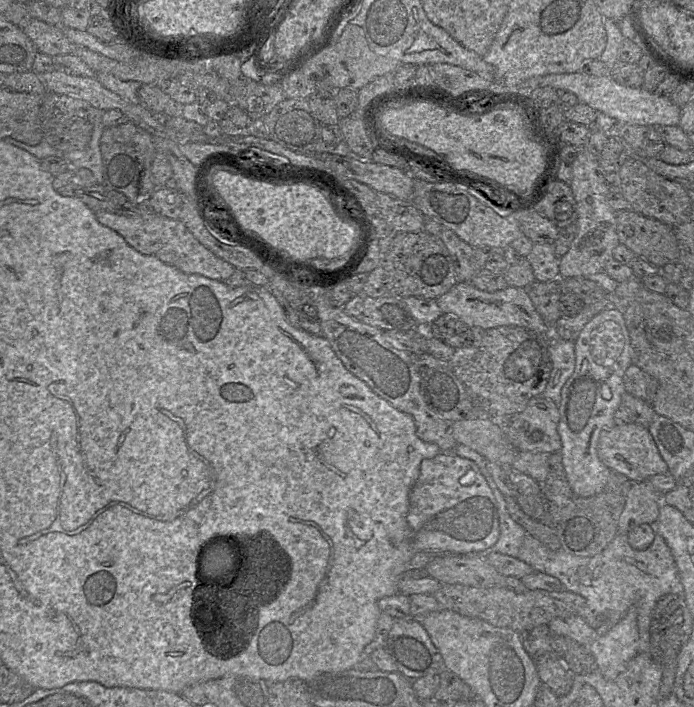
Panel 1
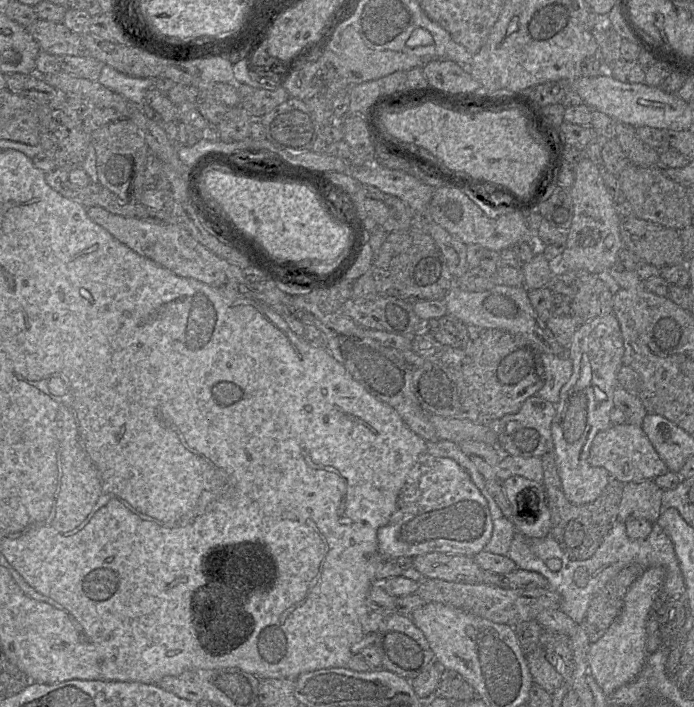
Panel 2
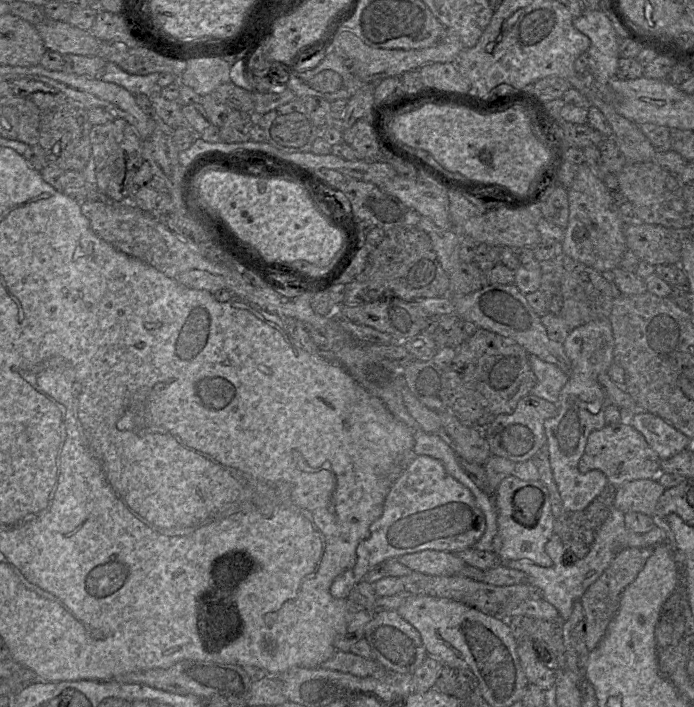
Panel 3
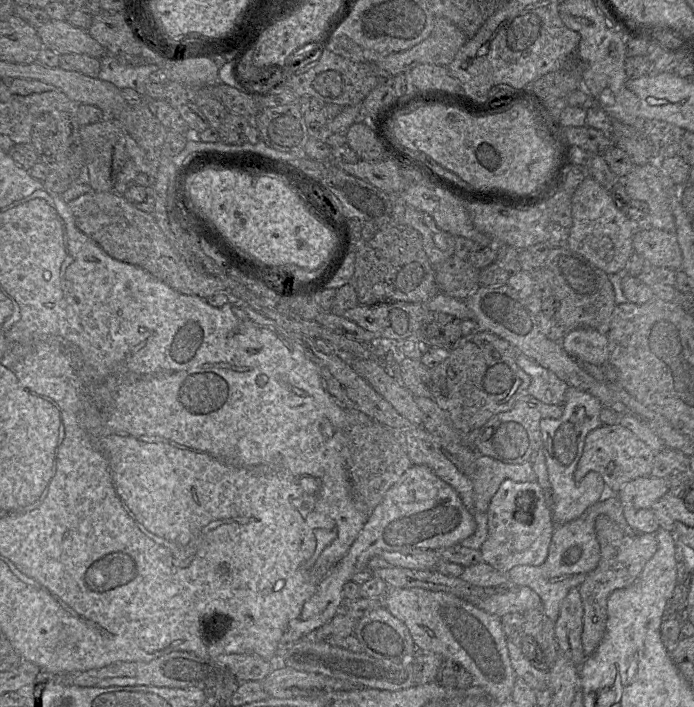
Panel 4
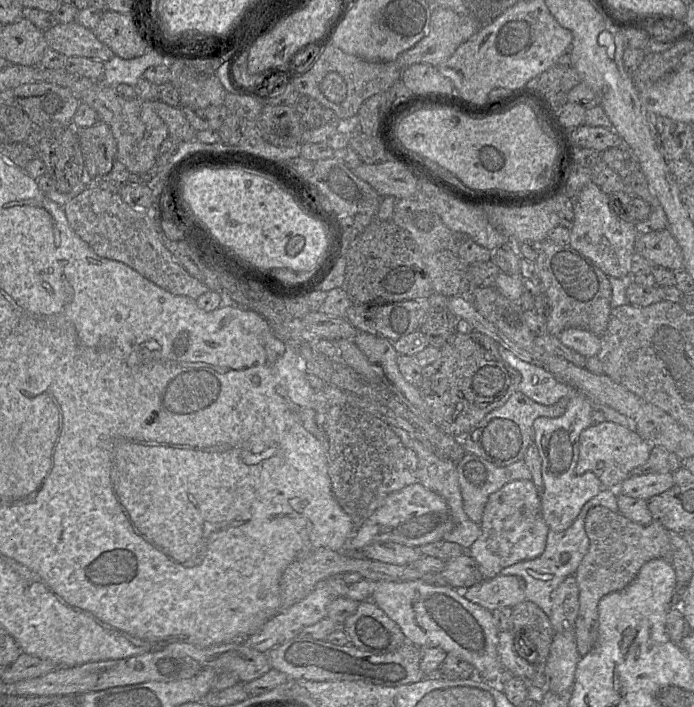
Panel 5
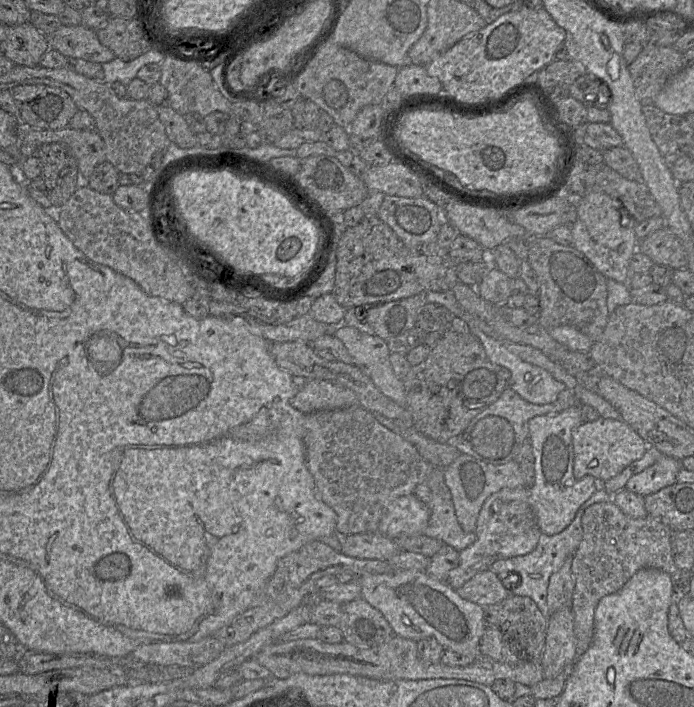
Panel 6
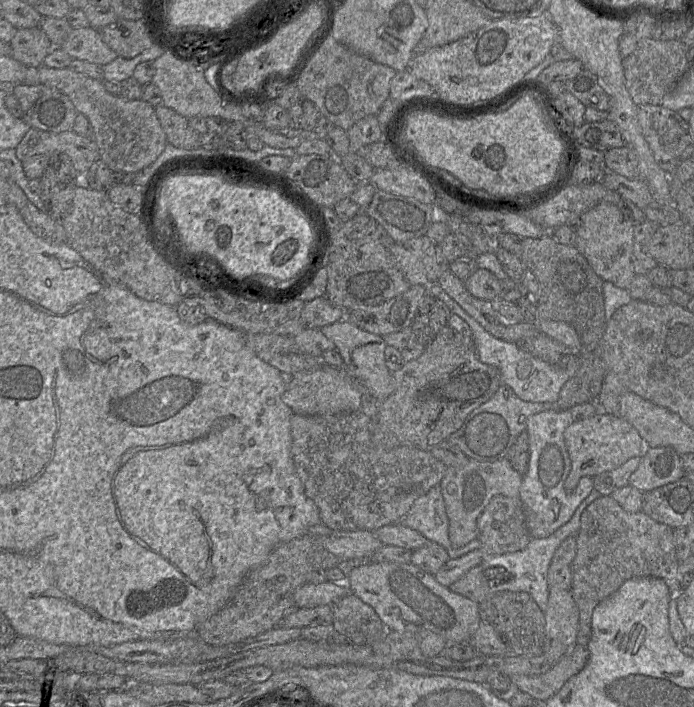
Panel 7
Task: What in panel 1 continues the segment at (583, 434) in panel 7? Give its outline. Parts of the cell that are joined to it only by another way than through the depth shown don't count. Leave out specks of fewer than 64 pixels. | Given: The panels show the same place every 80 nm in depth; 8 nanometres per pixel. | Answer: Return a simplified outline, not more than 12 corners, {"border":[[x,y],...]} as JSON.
{"border":[[615,425],[597,454],[611,471],[641,482],[668,472],[648,427]]}

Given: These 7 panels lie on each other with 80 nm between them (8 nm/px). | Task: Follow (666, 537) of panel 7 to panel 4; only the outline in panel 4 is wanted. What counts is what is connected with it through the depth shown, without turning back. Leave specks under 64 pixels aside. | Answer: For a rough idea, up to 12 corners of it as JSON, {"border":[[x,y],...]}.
{"border":[[596,517],[597,566],[578,587],[586,657],[604,636],[609,595],[630,586],[656,534]]}

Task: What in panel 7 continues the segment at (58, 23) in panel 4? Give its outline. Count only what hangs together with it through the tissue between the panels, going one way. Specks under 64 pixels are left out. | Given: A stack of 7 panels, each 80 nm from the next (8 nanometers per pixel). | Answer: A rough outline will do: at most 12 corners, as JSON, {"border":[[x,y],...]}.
{"border":[[89,26],[72,28],[60,46],[72,59],[103,67],[118,57]]}

